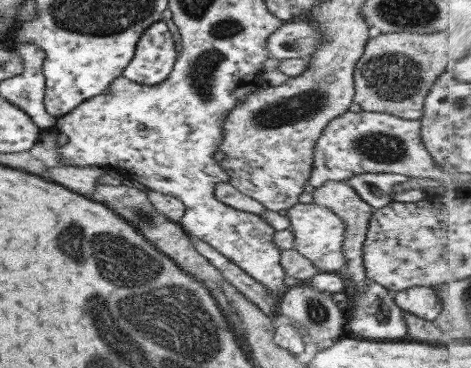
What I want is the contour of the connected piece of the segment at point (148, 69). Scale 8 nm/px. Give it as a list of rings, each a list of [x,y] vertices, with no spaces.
[[[160,20],[141,34],[134,57],[122,76],[142,85],[155,86],[170,75],[176,58],[172,34],[166,23]]]

